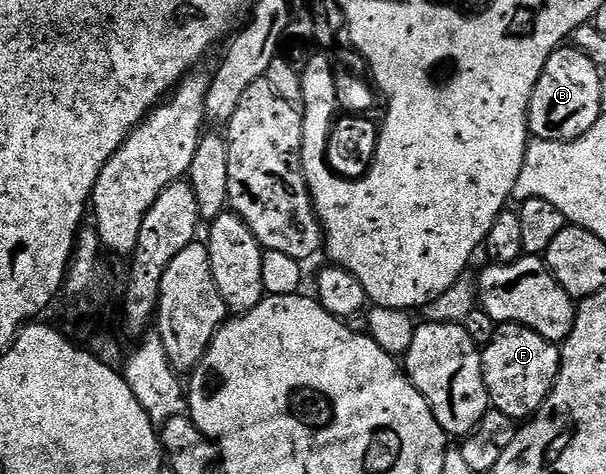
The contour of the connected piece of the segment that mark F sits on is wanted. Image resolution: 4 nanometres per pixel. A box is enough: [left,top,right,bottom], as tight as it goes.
[482,324,560,423]

